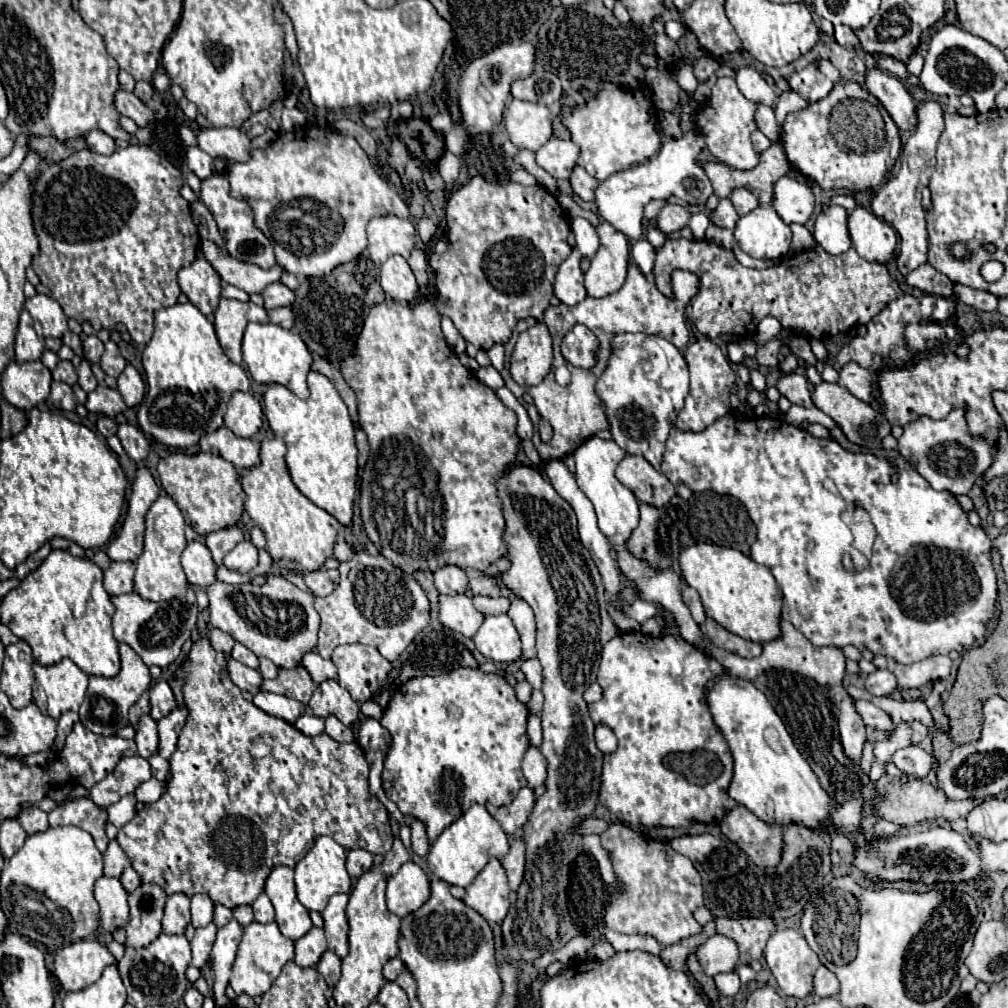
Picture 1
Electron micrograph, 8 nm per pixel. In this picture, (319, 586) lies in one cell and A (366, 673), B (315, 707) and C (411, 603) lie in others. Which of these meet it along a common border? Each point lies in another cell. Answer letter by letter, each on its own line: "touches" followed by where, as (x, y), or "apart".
A: apart
B: apart
C: touches (333, 588)

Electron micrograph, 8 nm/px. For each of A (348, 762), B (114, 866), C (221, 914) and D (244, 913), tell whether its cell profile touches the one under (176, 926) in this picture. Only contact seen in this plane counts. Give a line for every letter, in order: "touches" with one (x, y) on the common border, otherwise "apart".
A: touches (181, 893)
B: apart
C: apart
D: apart

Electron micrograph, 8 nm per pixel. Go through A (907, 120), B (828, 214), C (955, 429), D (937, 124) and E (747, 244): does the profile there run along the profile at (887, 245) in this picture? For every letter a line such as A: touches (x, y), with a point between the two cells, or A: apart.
A: apart
B: touches (848, 231)
C: apart
D: touches (887, 223)
E: apart

